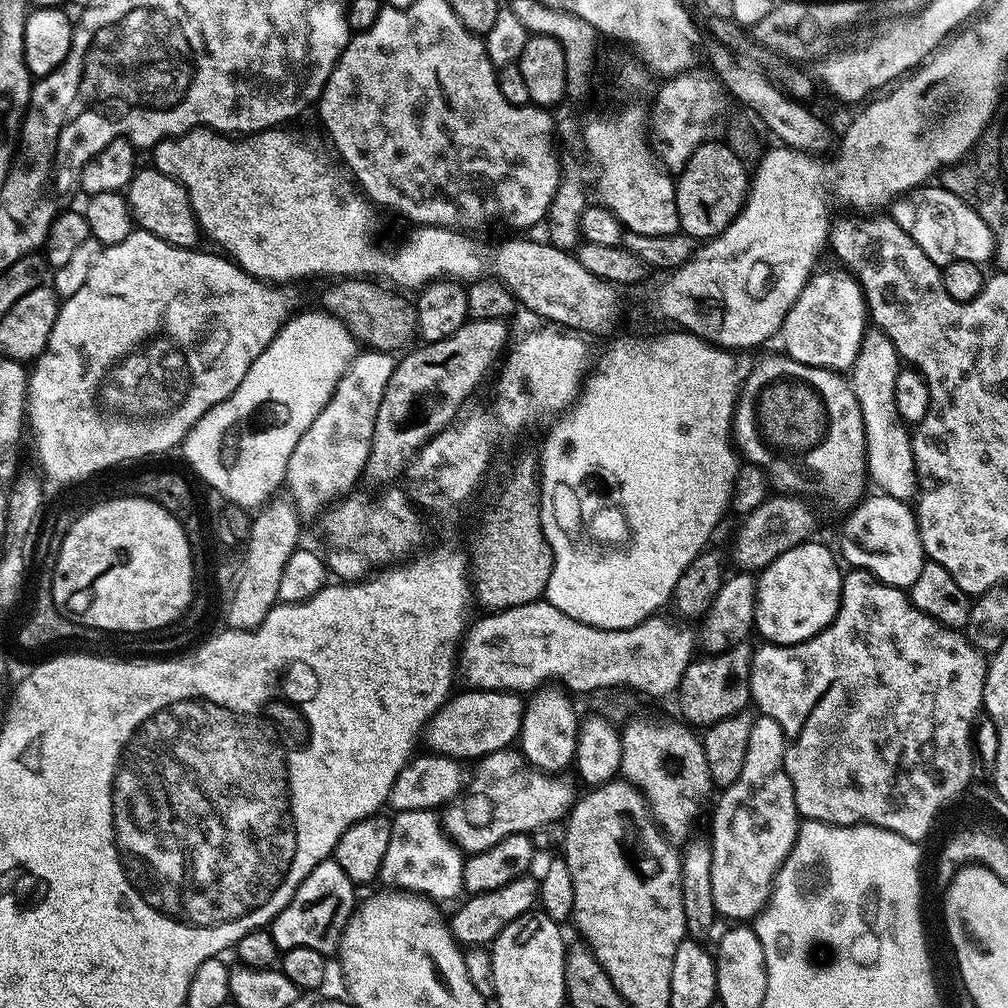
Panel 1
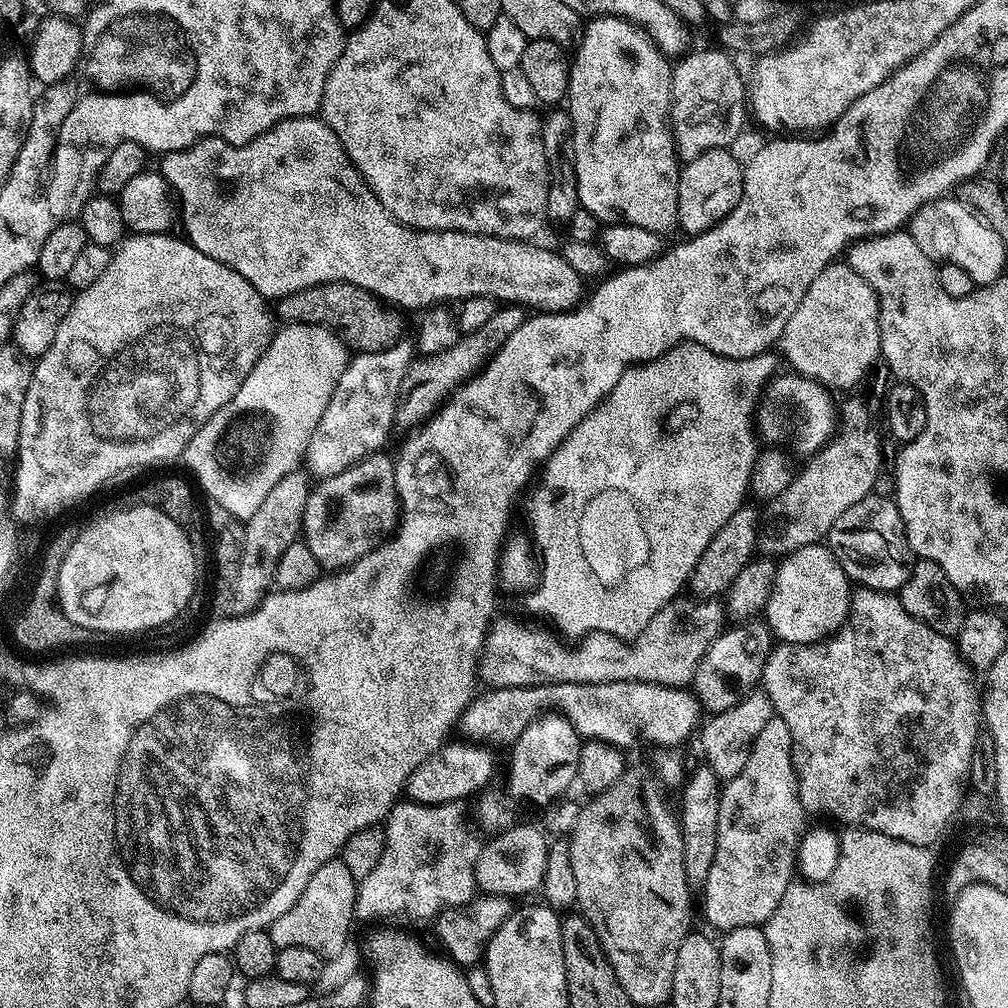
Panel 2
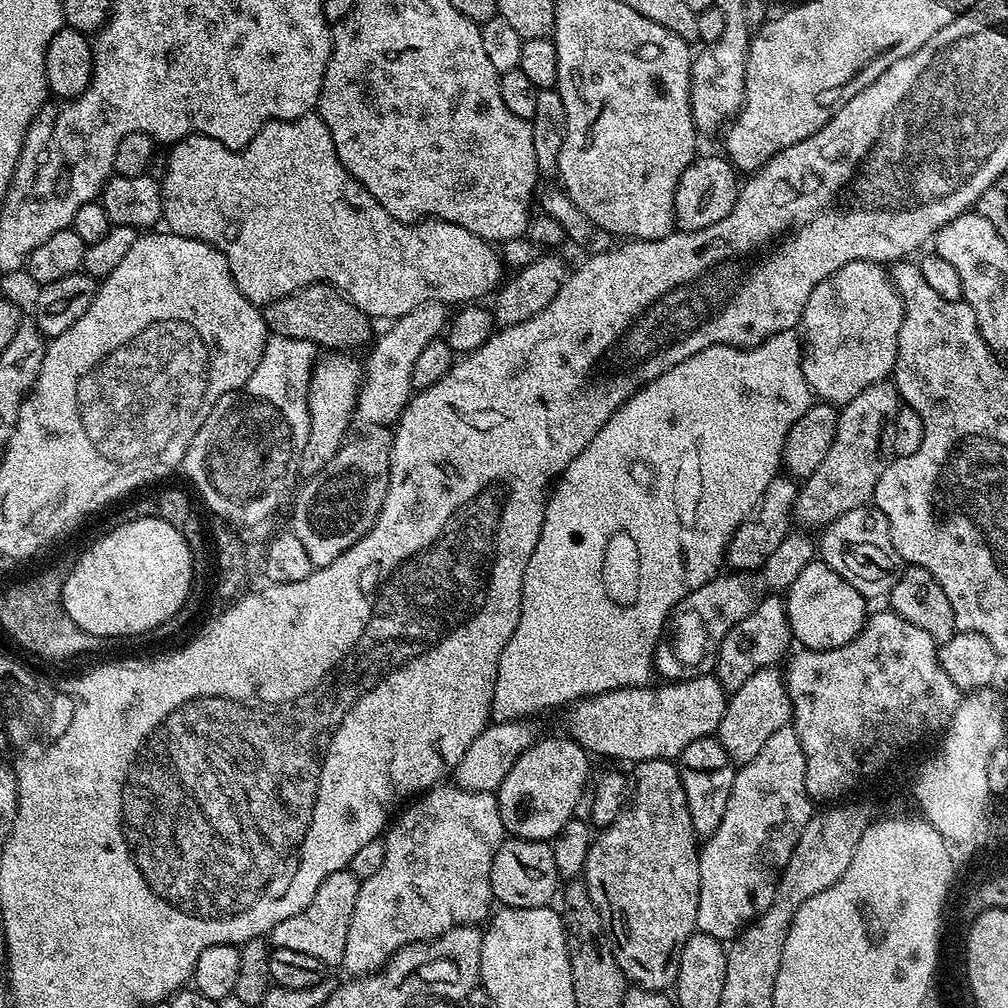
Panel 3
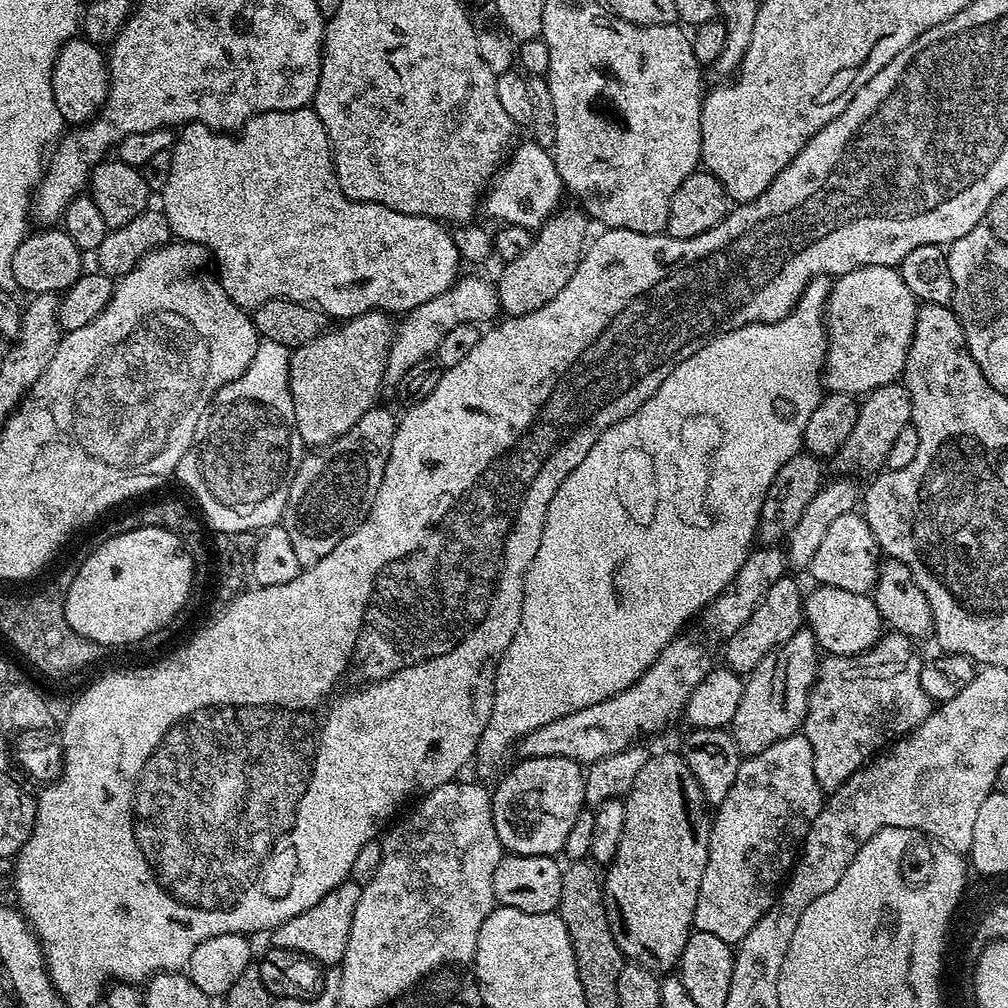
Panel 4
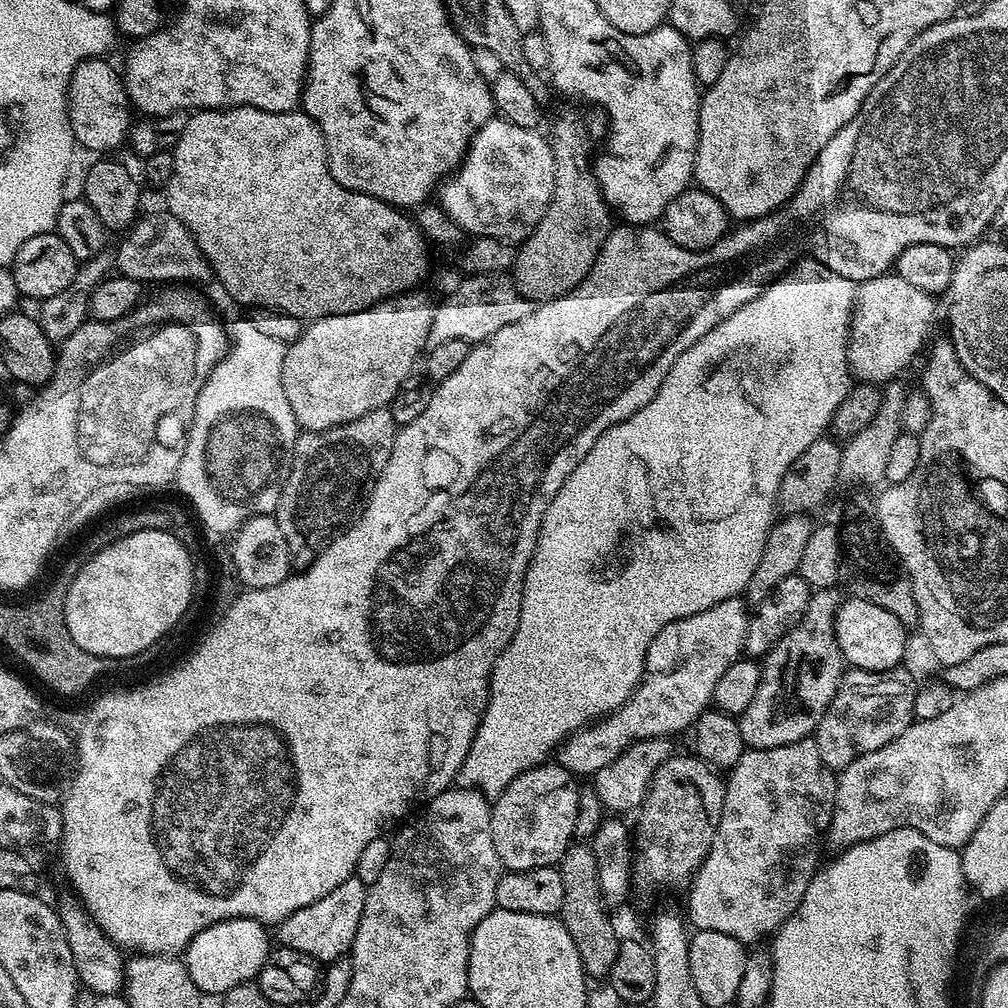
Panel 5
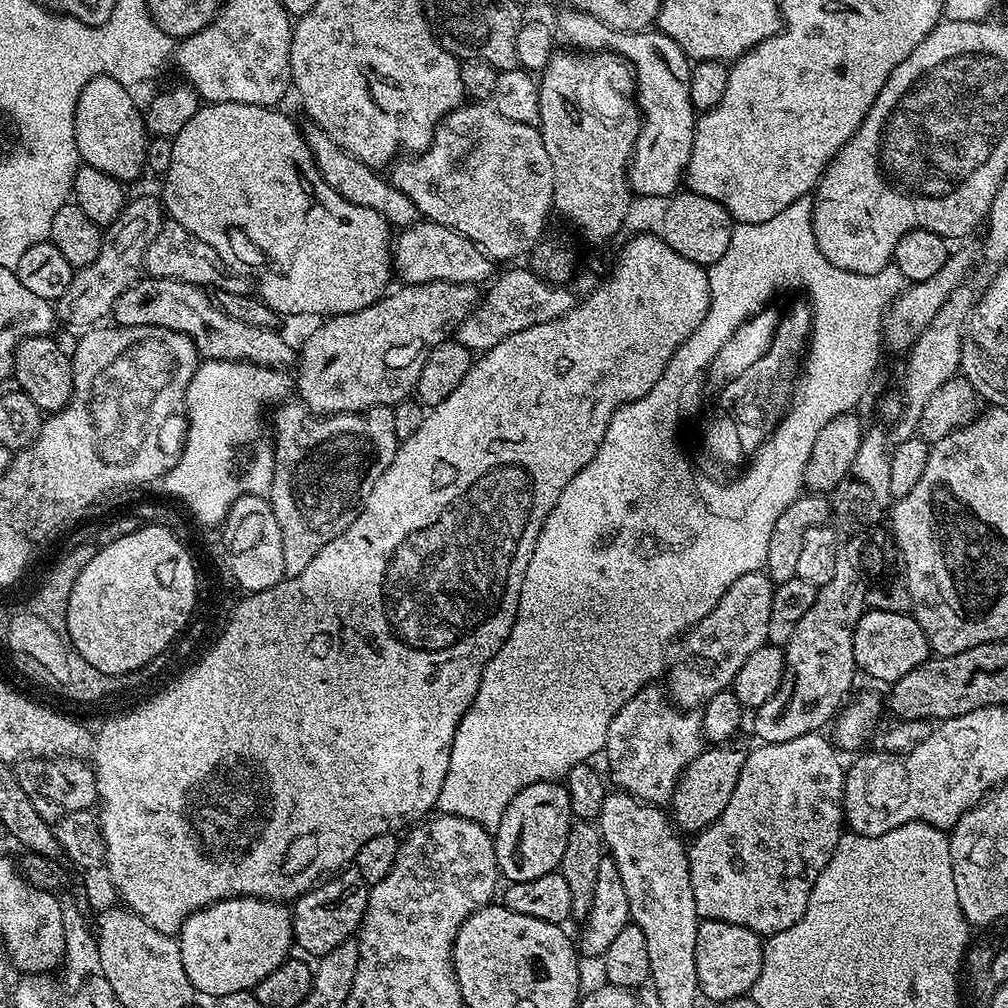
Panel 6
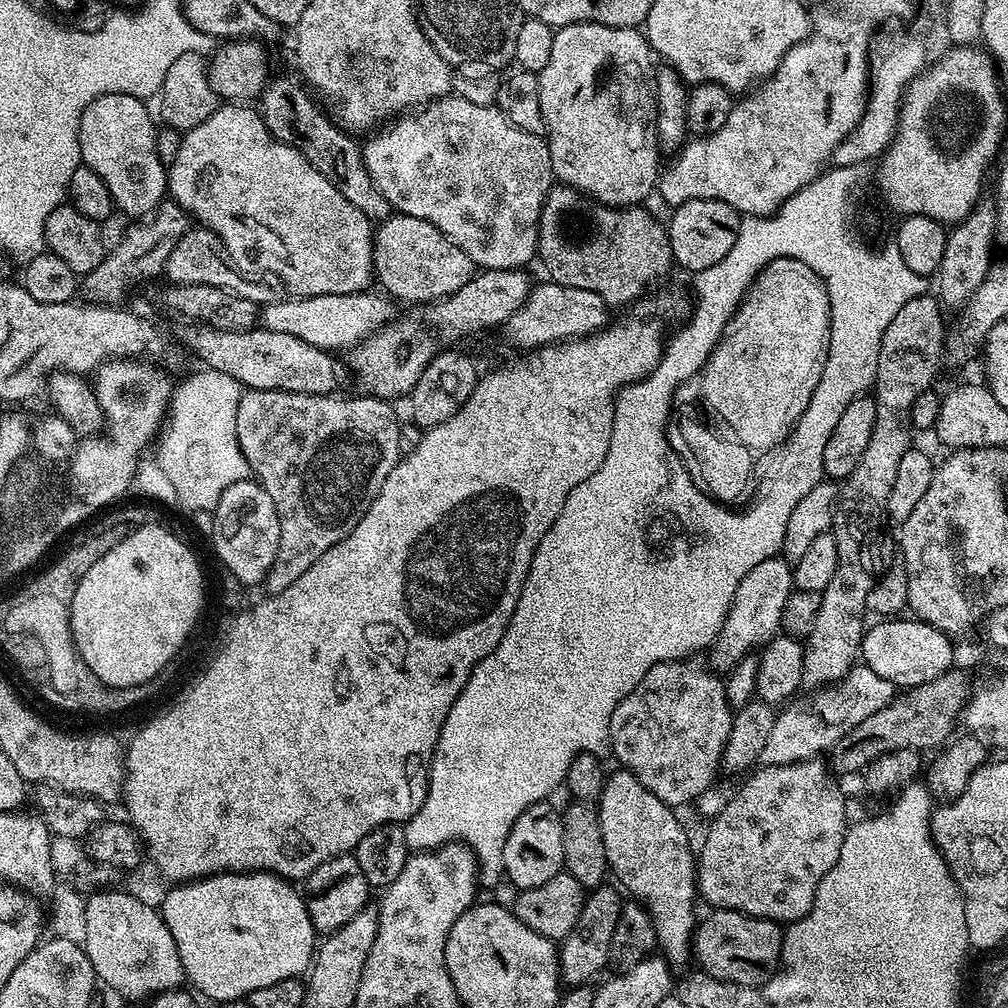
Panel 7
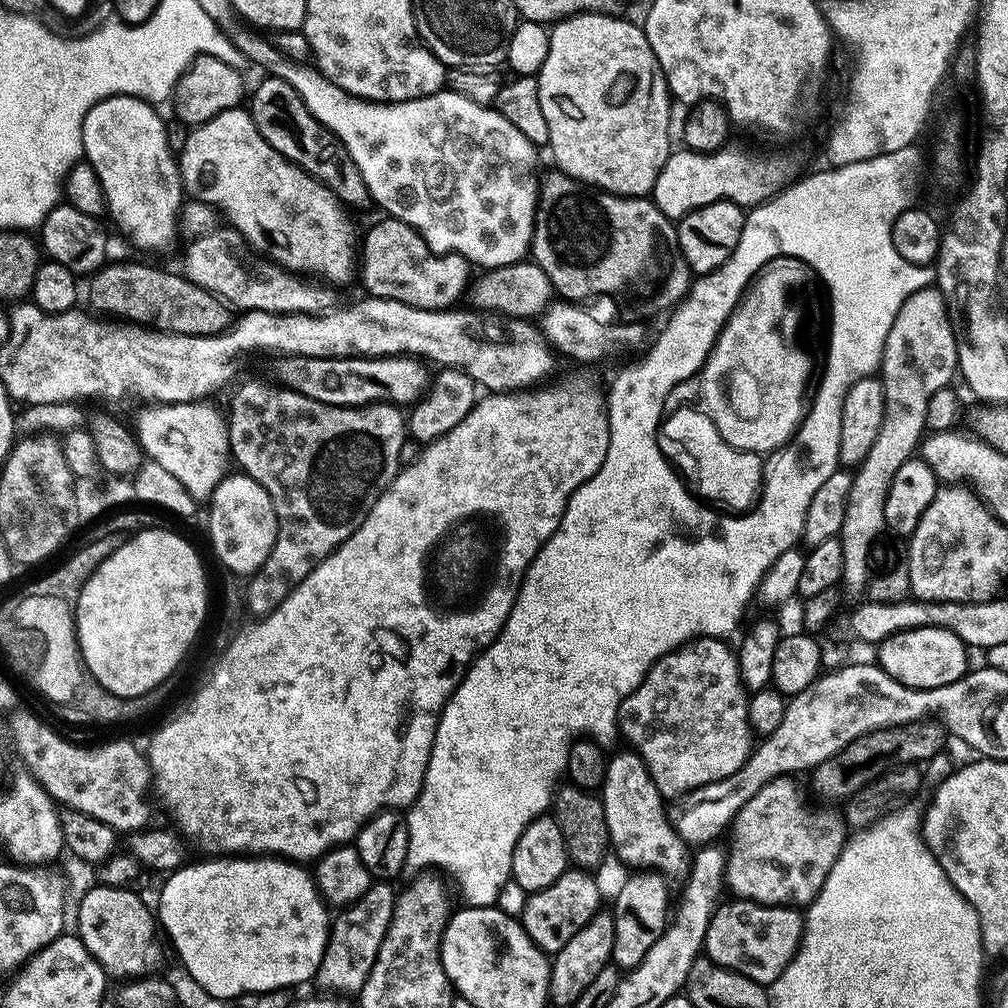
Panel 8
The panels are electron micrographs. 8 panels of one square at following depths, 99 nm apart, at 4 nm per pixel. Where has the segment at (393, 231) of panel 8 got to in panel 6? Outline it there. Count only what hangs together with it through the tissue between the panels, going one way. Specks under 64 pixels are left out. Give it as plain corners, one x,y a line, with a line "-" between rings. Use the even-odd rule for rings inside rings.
419,221
403,229
393,245
393,267
404,284
429,284
448,281
455,284
487,283
496,272
495,263
476,244
449,227
432,221

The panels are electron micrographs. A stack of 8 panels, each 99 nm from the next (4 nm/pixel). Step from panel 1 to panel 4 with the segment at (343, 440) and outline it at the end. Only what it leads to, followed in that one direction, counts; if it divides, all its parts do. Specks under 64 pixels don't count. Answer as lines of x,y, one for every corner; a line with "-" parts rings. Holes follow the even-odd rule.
461,275
455,284
450,285
442,294
430,298
430,302
422,302
414,310
403,313
404,320
395,325
392,338
392,349
388,352
388,365
384,371
384,379
389,385
400,383
402,374
414,366
414,362
427,360
435,353
436,347
459,324
479,325
480,320
492,322
501,315
500,299
496,293
496,285
490,279
483,280
480,276

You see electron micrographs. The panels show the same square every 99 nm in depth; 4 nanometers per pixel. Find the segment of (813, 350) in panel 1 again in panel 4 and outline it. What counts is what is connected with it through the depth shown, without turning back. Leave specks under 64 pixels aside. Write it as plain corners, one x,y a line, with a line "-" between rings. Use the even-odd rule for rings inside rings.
868,264
837,277
825,304
827,358
822,380
830,392
864,396
903,375
919,303
894,266

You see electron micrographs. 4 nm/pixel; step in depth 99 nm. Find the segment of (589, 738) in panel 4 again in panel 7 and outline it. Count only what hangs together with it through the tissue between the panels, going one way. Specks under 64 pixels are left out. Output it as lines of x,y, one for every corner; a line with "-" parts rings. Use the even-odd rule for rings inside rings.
777,554
758,562
758,566
754,566
754,570
742,578
724,625
710,645
710,664
717,673
727,673
743,656
755,653
781,631
786,602
794,591
792,569
793,565
783,555

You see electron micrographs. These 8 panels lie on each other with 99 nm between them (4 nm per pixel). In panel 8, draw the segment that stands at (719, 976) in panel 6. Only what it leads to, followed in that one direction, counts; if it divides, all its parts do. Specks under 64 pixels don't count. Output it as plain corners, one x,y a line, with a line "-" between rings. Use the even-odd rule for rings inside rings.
739,898
729,901
729,904
721,903
713,911
703,951
716,964
744,975
755,983
771,986
784,973
800,948
804,916
796,913
799,911
795,907
783,904
756,904
753,900

